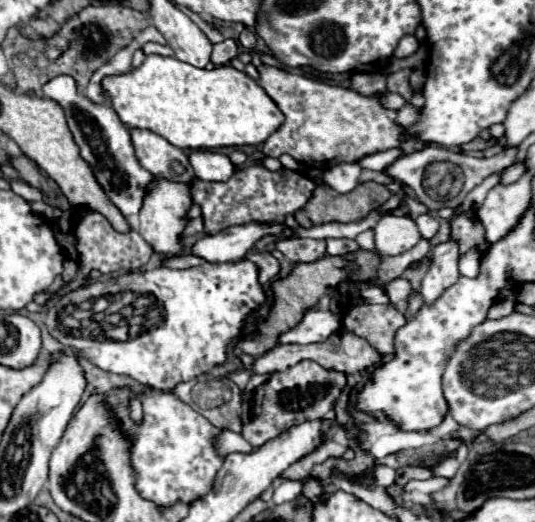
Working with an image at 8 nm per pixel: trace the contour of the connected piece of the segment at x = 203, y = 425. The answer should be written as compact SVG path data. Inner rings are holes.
M112 390L108 394L108 402L116 416L120 418L122 430L132 436L132 464L138 474L136 488L138 492L156 502L158 506L172 506L176 500L190 504L196 498L206 496L212 490L214 476L222 466L222 456L218 456L214 448L214 438L218 436L218 428L212 426L202 414L192 410L172 392L154 390L150 394L140 394L144 420L142 424L134 424L128 418L128 398L130 390Z

